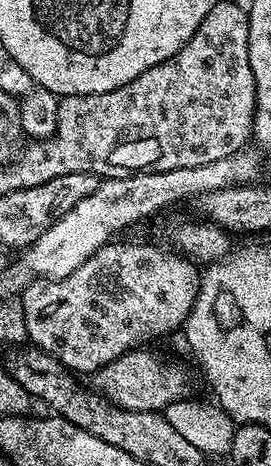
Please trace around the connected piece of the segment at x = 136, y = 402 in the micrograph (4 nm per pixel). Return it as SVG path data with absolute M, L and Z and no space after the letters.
M147 349L127 351L117 361L105 365L94 372L94 390L111 403L116 403L125 410L143 410L162 412L171 403L184 398L187 392L187 377L175 363L162 363L157 356Z

